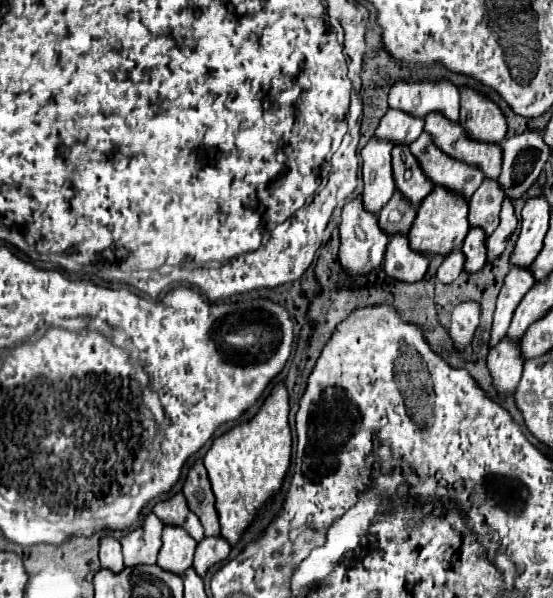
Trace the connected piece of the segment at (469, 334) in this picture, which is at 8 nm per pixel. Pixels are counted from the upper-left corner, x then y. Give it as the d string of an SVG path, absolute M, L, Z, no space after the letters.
M464 302L454 308L448 332L456 352L462 352L472 342L474 332L478 328L478 316L480 316L480 304L476 302Z

